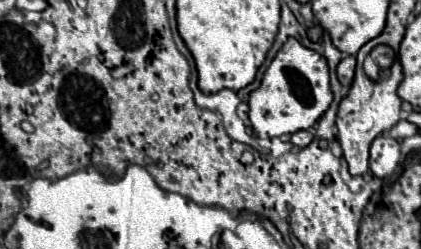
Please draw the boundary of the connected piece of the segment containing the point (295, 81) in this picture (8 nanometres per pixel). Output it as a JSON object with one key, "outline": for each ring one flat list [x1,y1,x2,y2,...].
{"outline":[[289,38,263,74,261,86,249,94,249,122,259,138,281,138,297,130,309,130,329,108,333,92,329,86,329,68,321,54]]}

